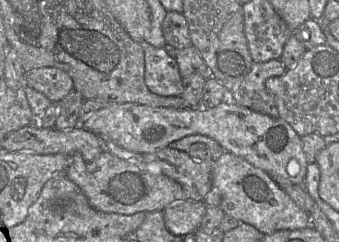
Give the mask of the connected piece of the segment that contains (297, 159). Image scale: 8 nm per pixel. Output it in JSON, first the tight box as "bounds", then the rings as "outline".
{"bounds":[79,99,309,189],"outline":[[[226,99],[210,109],[173,109],[129,102],[112,103],[87,113],[80,118],[79,125],[102,139],[110,139],[135,153],[157,151],[188,135],[205,135],[215,140],[223,151],[241,157],[265,171],[282,189],[288,185],[303,185],[309,164],[301,137],[288,122],[235,103],[226,103]]]}

